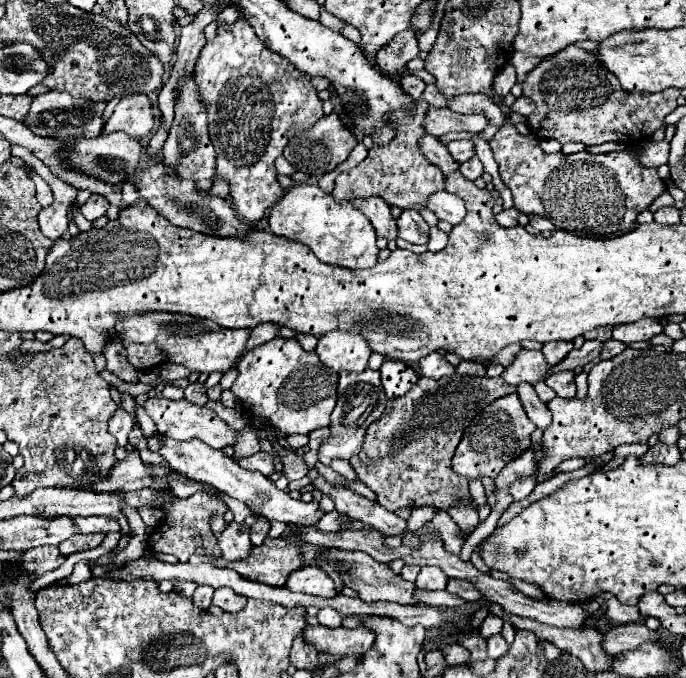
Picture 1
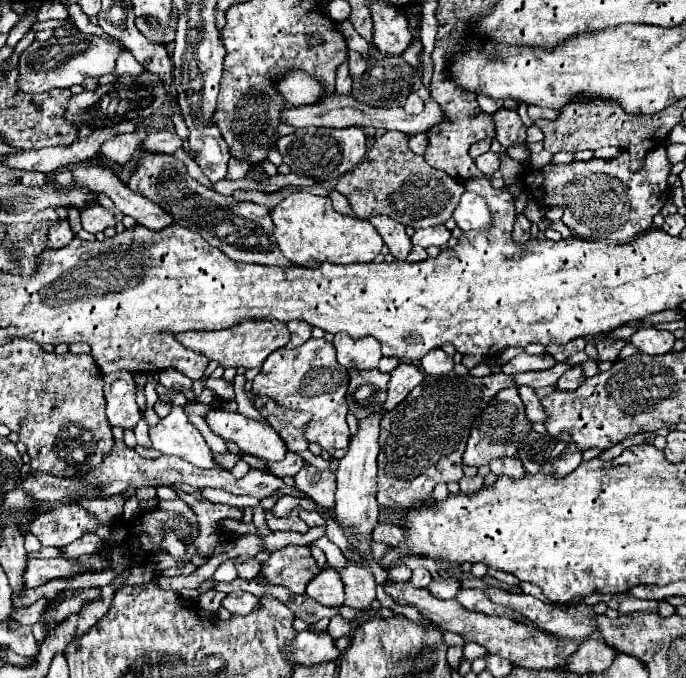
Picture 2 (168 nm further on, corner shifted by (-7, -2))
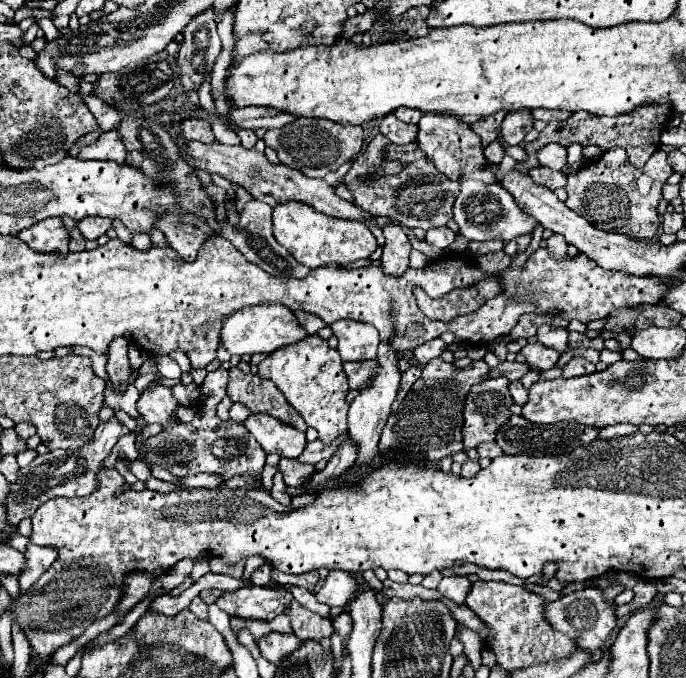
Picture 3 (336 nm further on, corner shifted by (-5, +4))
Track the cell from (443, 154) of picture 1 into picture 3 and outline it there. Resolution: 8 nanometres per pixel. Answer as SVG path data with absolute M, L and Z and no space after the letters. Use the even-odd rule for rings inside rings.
M387 114L383 120L381 120L381 126L379 130L389 138L393 140L395 144L409 144L413 140L417 140L417 124L405 124L401 120L397 120L395 114Z

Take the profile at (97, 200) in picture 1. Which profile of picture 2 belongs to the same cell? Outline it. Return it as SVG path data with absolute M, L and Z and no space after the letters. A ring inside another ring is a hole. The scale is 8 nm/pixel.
M97 204L91 206L91 210L85 210L81 214L81 222L83 222L83 228L87 232L91 232L91 234L99 234L99 232L103 232L109 226L115 226L113 214L107 208L97 206Z

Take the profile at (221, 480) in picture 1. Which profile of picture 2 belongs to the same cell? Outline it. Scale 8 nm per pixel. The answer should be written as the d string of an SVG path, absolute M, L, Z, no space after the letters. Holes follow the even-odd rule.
M173 406L171 412L149 428L149 438L155 450L169 456L179 456L199 468L219 468L201 432L187 422L183 406Z

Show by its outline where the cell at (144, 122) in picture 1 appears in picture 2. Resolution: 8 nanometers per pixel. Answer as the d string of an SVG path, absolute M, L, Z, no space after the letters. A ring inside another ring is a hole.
M139 128L133 134L115 136L107 142L103 142L99 152L117 164L127 164L131 160L131 154L135 152L135 148L139 148L139 144L143 142L143 138L147 138L147 130Z

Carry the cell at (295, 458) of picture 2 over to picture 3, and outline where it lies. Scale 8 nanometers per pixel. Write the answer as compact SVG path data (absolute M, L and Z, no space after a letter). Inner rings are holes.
M341 434L339 440L337 440L337 444L331 444L331 446L321 444L321 440L307 442L305 450L301 452L301 456L299 456L297 460L299 460L299 462L307 462L307 464L317 464L319 460L329 460L329 458L335 454L337 446L339 446L343 440L347 440L347 434Z

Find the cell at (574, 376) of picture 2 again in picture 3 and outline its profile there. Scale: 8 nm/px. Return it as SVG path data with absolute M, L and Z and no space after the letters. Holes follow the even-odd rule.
M575 356L575 358L571 358L567 364L565 364L565 368L563 368L563 378L575 378L575 376L583 376L583 374L593 374L595 372L595 364L591 364L591 362L587 362L585 358L579 358L579 356Z

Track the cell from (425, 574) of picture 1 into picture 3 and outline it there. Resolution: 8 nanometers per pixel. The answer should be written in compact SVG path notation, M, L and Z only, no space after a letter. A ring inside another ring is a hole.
M445 576L445 578L439 582L439 588L437 588L437 590L439 590L445 598L449 598L449 600L453 600L453 602L457 602L457 604L463 604L469 588L471 588L471 582L469 582L467 576Z

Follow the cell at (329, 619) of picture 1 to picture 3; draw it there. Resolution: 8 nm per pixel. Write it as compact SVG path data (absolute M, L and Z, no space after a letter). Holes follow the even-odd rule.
M341 612L337 618L333 618L333 630L343 640L349 636L349 632L351 632L351 616L349 616L349 612Z

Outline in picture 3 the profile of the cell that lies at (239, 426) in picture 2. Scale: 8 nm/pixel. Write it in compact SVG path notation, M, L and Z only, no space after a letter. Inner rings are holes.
M251 414L243 422L243 426L249 430L249 434L255 436L259 446L267 454L277 454L281 458L297 458L301 454L301 448L305 448L307 444L303 432L289 428L287 424L281 424L267 414Z

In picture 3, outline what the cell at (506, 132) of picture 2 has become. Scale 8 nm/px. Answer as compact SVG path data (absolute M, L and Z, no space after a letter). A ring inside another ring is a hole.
M529 110L509 112L501 124L501 140L509 146L521 144L525 134L531 130L531 126L533 126L533 118Z

